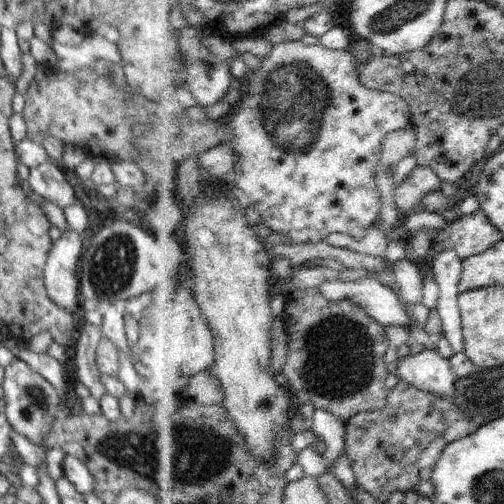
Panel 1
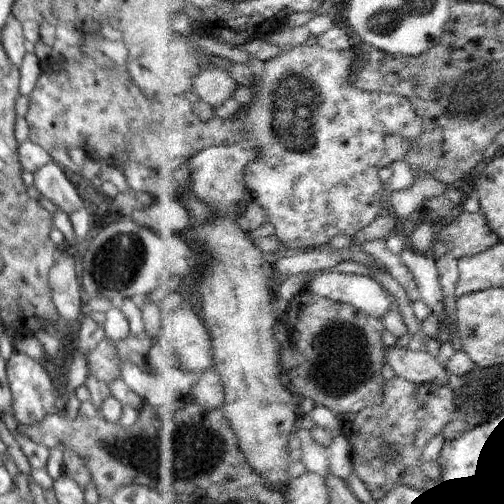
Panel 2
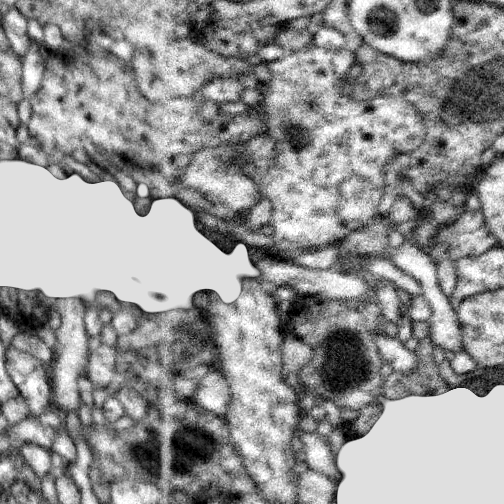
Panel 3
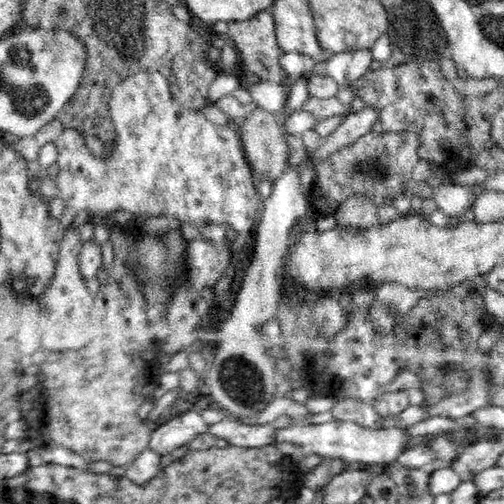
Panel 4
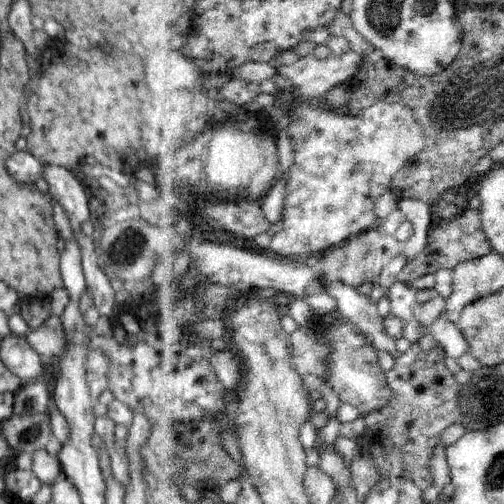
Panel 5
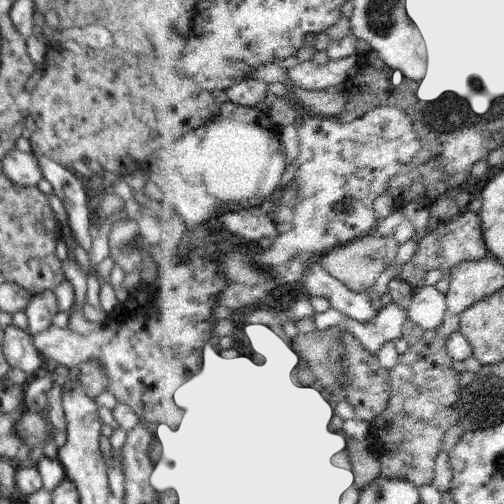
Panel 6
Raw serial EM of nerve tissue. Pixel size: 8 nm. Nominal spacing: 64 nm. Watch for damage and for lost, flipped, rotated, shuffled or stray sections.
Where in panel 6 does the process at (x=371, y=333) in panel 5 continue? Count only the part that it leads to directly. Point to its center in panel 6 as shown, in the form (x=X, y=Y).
(x=319, y=282)

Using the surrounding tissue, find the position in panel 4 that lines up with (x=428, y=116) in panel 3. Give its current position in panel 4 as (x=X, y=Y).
(x=132, y=65)

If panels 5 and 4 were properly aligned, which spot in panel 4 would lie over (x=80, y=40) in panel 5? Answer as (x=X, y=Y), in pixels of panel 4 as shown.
(x=26, y=405)

